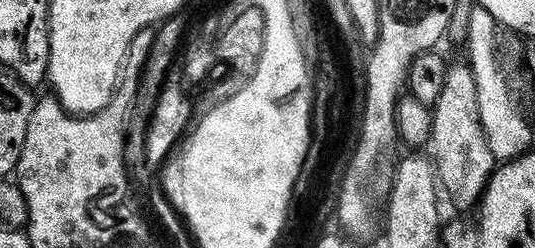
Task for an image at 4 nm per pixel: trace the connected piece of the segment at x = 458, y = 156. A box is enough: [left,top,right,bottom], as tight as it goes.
[429,117,495,209]

